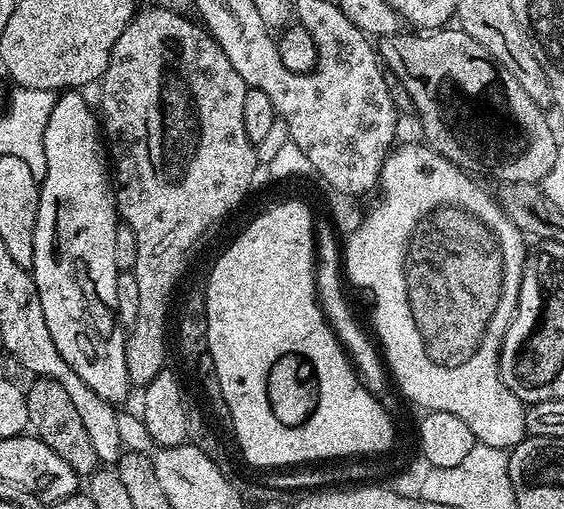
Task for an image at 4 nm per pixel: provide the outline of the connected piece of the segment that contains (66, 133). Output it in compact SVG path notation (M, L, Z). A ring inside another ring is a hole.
M67 90L58 97L45 127L44 148L48 162L45 178L39 186L33 266L29 271L35 277L37 294L41 294L41 310L45 310L45 322L61 358L77 370L77 378L81 378L89 390L119 406L127 391L133 388L125 366L125 329L115 312L120 270L117 262L113 262L113 238L117 238L121 220L115 206L113 172L109 167L109 152L105 147L101 120L96 109L87 104L79 90Z

